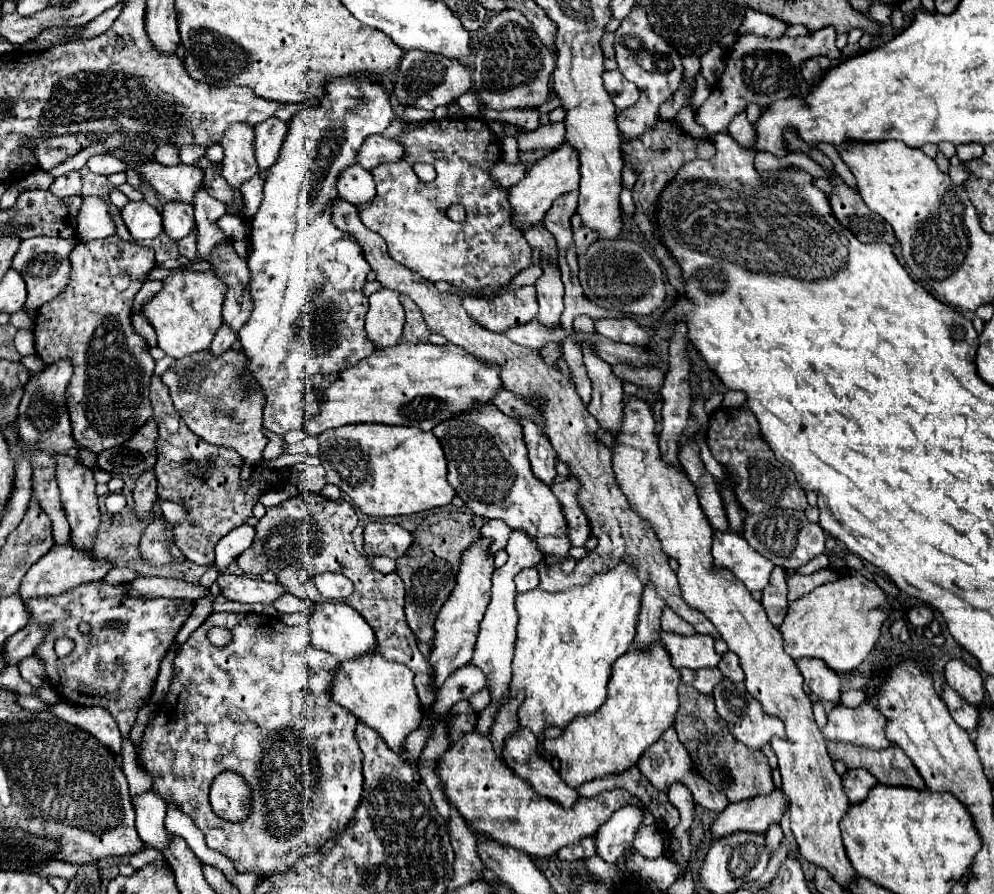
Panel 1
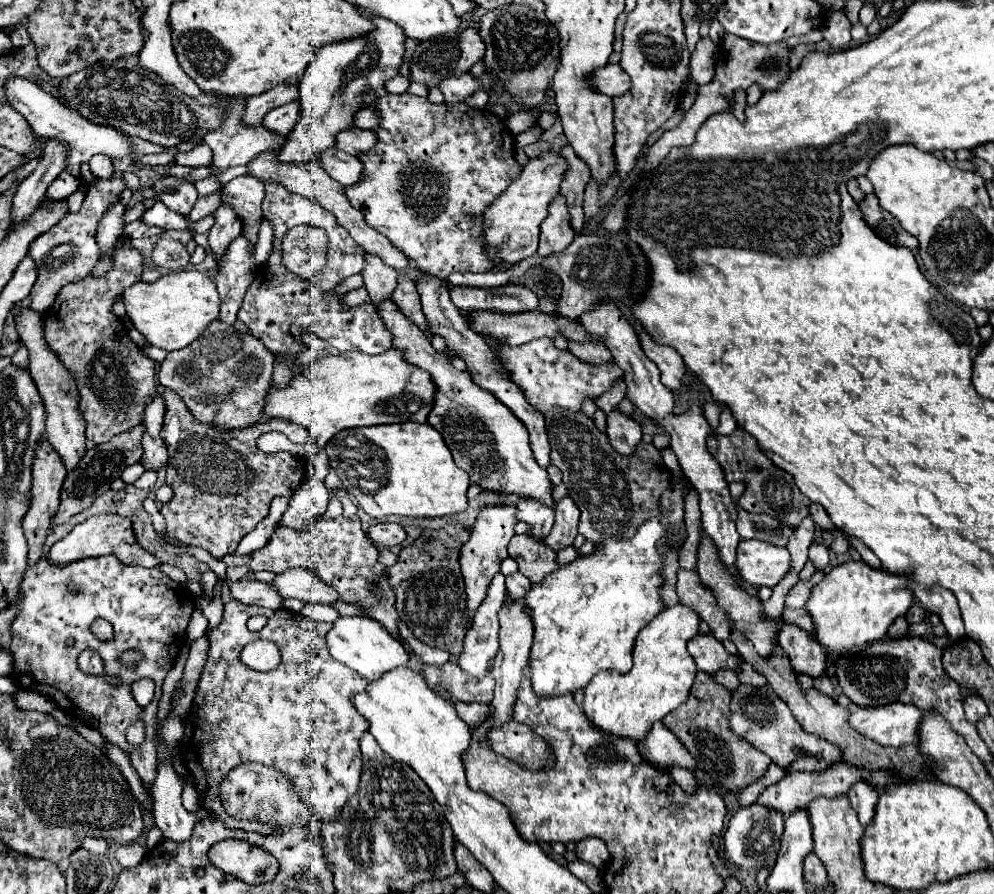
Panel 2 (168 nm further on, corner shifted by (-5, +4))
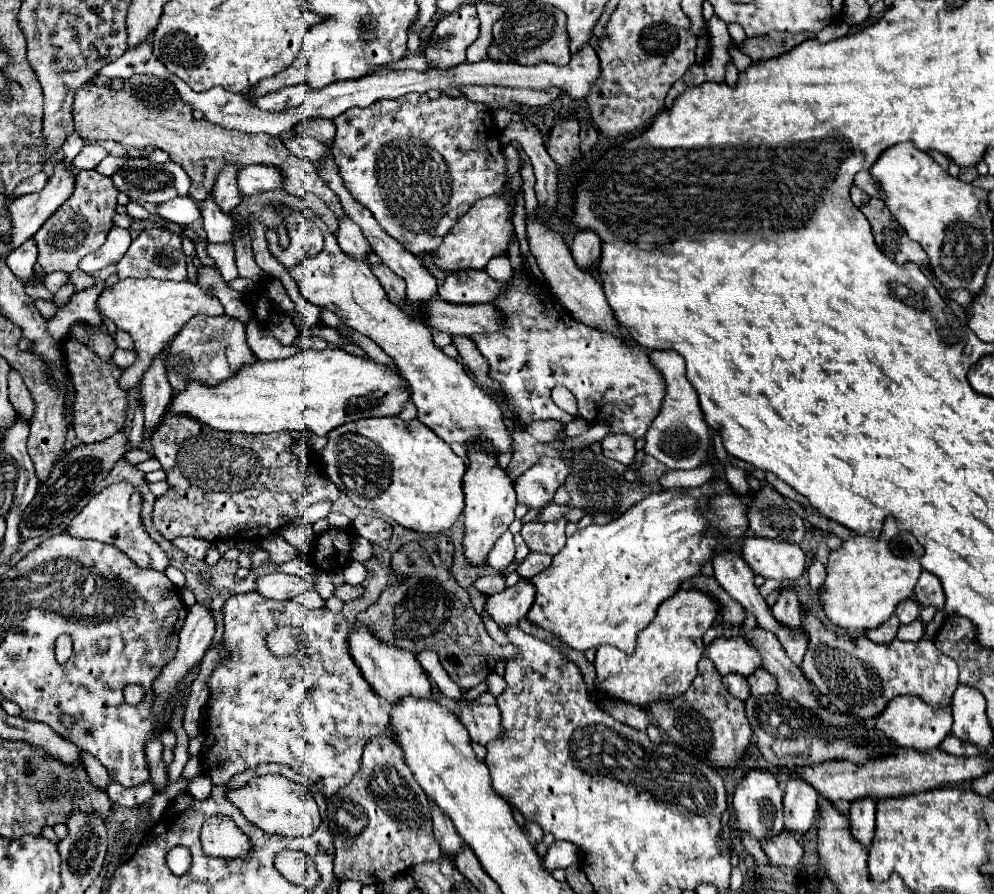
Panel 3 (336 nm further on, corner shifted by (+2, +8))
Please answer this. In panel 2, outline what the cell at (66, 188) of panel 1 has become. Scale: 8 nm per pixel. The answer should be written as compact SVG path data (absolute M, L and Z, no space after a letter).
M62 172L50 186L48 186L48 192L46 196L52 198L52 200L66 200L72 192L76 192L80 186L80 180L76 176L72 176L70 172Z

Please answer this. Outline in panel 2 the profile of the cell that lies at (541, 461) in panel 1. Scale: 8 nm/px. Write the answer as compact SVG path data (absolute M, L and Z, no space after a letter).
M422 274L422 278L416 282L416 288L418 288L418 294L420 294L420 300L422 300L422 312L428 320L428 330L430 334L438 334L446 340L446 348L454 350L468 366L468 372L472 376L472 380L480 386L480 388L486 388L490 390L506 408L510 408L510 412L522 420L522 424L526 426L528 434L530 434L530 448L534 452L534 458L540 466L548 466L550 464L550 444L548 444L548 436L546 436L546 428L544 428L544 416L532 408L526 398L522 396L522 390L510 380L508 372L502 370L502 366L498 364L492 348L486 344L486 340L482 336L478 336L474 330L470 330L468 322L464 320L464 316L460 314L458 308L454 308L450 296L448 296L448 288L446 288L446 282L436 278L436 276L430 276L430 274Z

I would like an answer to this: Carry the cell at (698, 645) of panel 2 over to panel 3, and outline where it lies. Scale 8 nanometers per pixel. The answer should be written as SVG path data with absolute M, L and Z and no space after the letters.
M741 636L715 638L709 646L705 646L703 656L709 658L723 676L729 672L749 676L761 666L761 656Z

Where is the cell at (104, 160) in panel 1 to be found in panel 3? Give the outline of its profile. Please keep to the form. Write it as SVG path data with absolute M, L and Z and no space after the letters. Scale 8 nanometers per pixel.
M89 144L83 146L79 156L75 156L73 166L75 170L95 170L97 164L107 156L107 150L101 144Z

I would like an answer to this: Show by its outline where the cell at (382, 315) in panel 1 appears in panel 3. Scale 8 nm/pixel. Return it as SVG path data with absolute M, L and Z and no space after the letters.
M349 216L339 220L339 236L337 236L337 240L339 240L341 250L347 256L351 256L353 260L367 260L369 254L373 252L371 246L367 244L367 238L361 232L361 228Z

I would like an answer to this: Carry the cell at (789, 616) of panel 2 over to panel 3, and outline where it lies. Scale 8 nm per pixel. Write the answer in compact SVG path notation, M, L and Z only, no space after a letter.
M803 612L803 632L809 638L809 646L801 670L813 686L831 700L831 708L839 712L851 712L863 720L875 718L891 698L903 694L917 696L931 706L949 706L959 686L957 664L943 656L927 636L917 642L901 642L895 638L889 644L877 644L863 634L835 634L811 612Z

